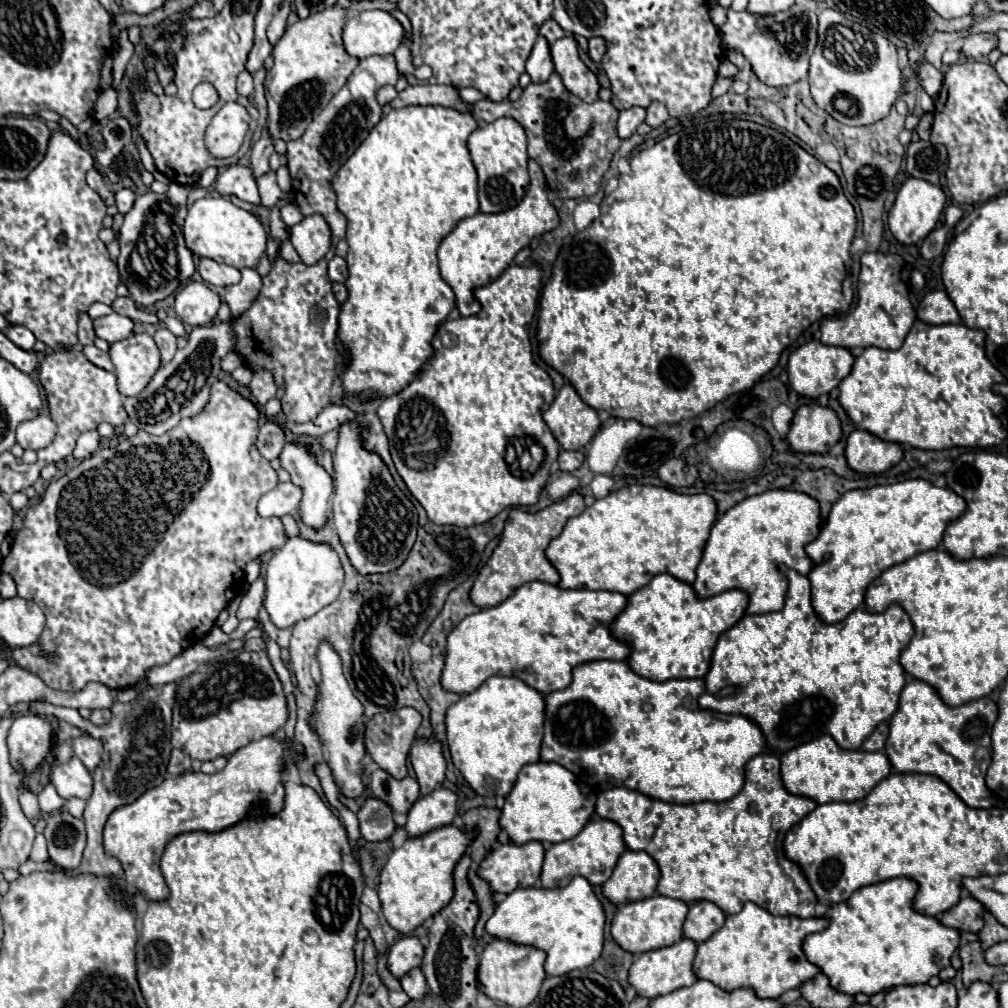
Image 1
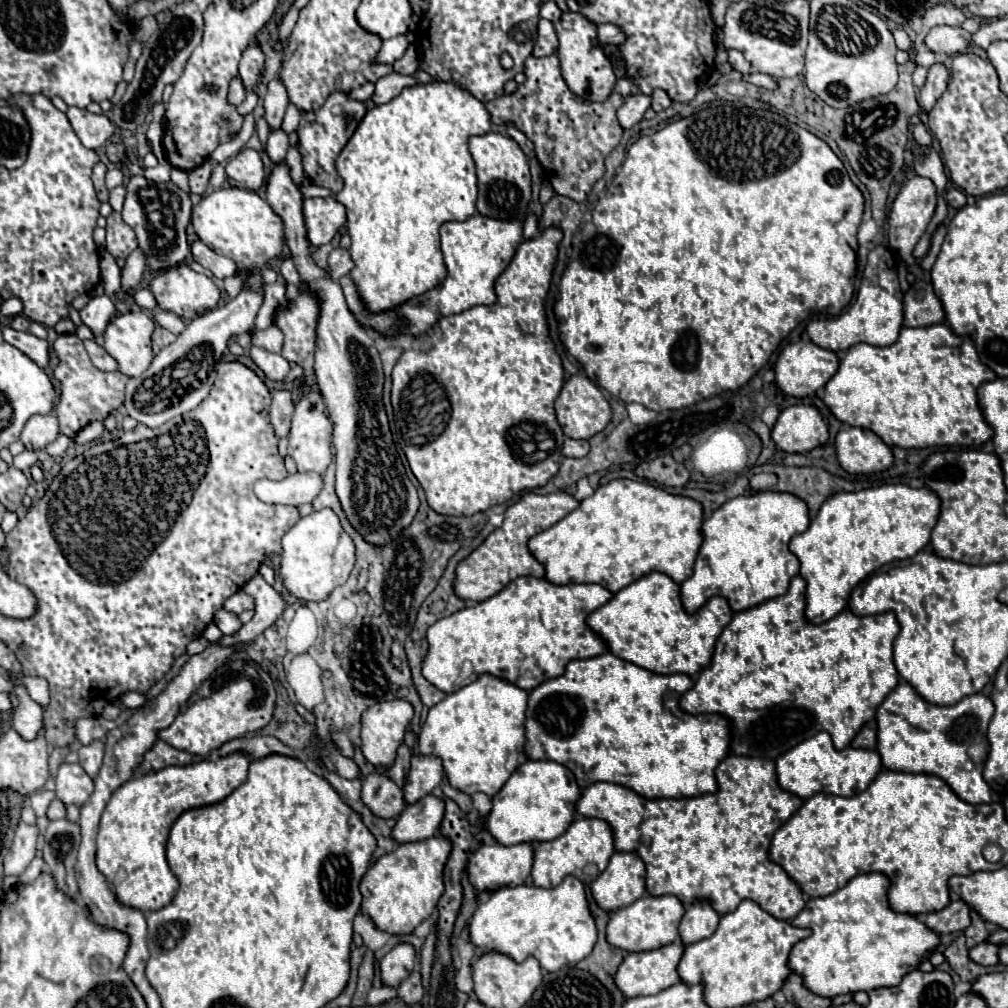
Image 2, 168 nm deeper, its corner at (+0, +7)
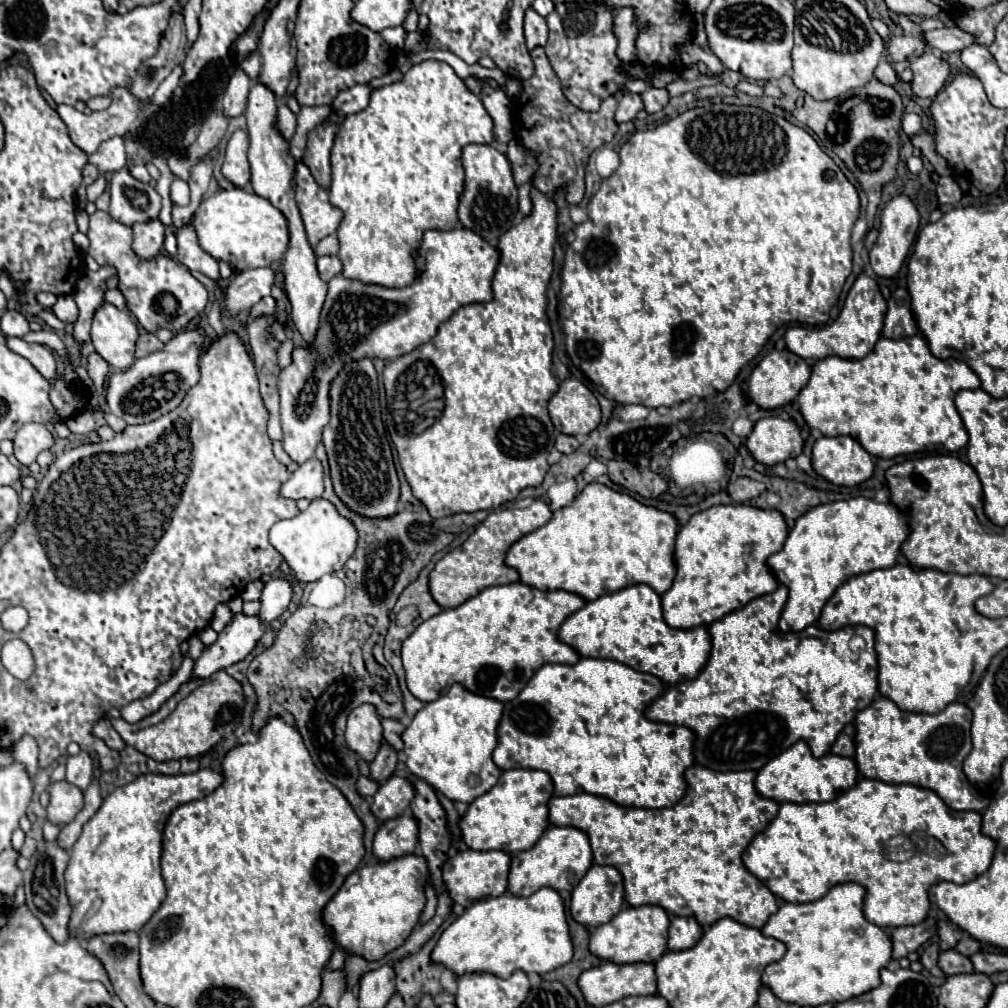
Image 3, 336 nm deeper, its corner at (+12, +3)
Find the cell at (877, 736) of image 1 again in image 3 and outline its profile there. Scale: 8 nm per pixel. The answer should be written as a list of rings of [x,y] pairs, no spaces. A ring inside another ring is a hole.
[[[840,733],[838,739],[836,739],[836,743],[832,745],[830,753],[834,753],[834,755],[842,755],[842,757],[854,757],[854,753],[856,753],[854,739],[852,739],[850,735],[846,735],[846,733]]]

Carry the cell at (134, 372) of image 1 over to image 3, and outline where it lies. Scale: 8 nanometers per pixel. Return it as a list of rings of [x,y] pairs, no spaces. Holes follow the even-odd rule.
[[[104,303],[94,315],[90,335],[96,353],[114,371],[128,371],[132,367],[138,325],[130,311],[120,311],[112,303]]]

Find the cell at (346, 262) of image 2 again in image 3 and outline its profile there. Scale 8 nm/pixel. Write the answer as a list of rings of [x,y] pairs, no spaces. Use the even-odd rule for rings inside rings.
[[[326,255],[326,257],[318,257],[318,271],[320,271],[320,277],[324,281],[330,281],[332,277],[340,275],[342,273],[342,263],[338,257],[334,255]]]

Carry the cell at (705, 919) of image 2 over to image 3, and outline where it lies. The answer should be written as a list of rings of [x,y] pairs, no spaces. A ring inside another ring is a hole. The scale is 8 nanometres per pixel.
[[[672,917],[668,931],[668,949],[682,951],[696,945],[702,937],[702,925],[694,917]]]

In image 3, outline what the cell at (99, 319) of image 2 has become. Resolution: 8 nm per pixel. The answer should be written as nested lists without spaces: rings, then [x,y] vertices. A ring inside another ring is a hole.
[[[70,295],[58,297],[58,303],[52,307],[52,311],[64,323],[76,323],[76,319],[78,319],[78,307]]]

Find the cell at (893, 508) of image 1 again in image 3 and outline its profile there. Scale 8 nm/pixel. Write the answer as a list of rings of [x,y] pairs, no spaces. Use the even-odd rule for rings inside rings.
[[[866,497],[824,503],[804,513],[788,533],[784,547],[768,559],[776,579],[790,589],[778,627],[802,631],[818,623],[826,601],[850,577],[896,565],[908,535],[908,513],[902,513],[894,503],[876,503]]]

